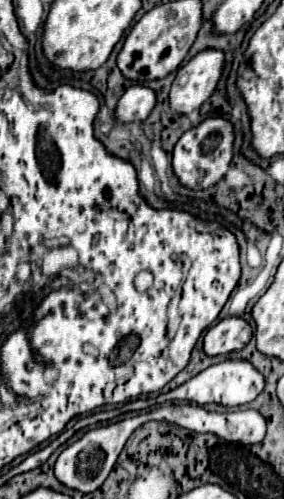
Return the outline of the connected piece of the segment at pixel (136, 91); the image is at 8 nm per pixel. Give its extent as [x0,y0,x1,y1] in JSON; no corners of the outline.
[116,83,156,123]

